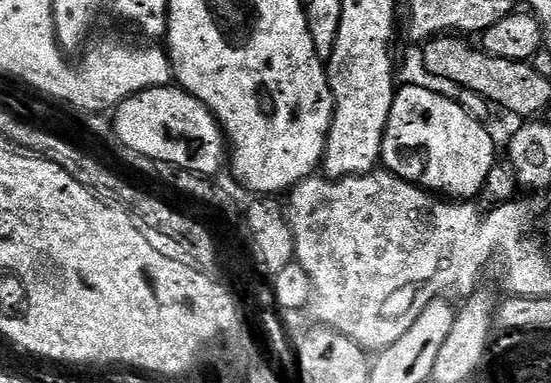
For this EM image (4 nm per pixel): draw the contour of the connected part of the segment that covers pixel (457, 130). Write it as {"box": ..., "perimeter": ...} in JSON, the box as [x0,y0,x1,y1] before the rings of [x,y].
{"box":[381,86,497,201],"perimeter":[[[400,86],[389,109],[381,163],[397,177],[436,196],[446,197],[451,201],[471,201],[482,192],[486,178],[497,164],[495,139],[457,100],[450,99],[439,91],[430,91],[427,87]]]}

